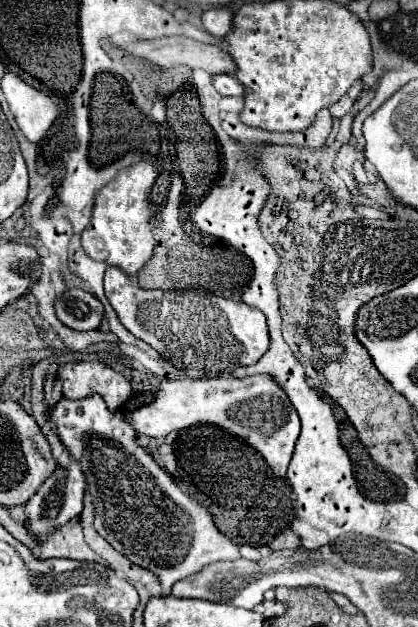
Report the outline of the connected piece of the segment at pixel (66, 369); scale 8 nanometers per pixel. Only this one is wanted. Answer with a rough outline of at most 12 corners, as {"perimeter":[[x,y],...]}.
{"perimeter":[[103,362],[59,366],[63,398],[99,394],[111,412],[133,396],[131,382]]}

